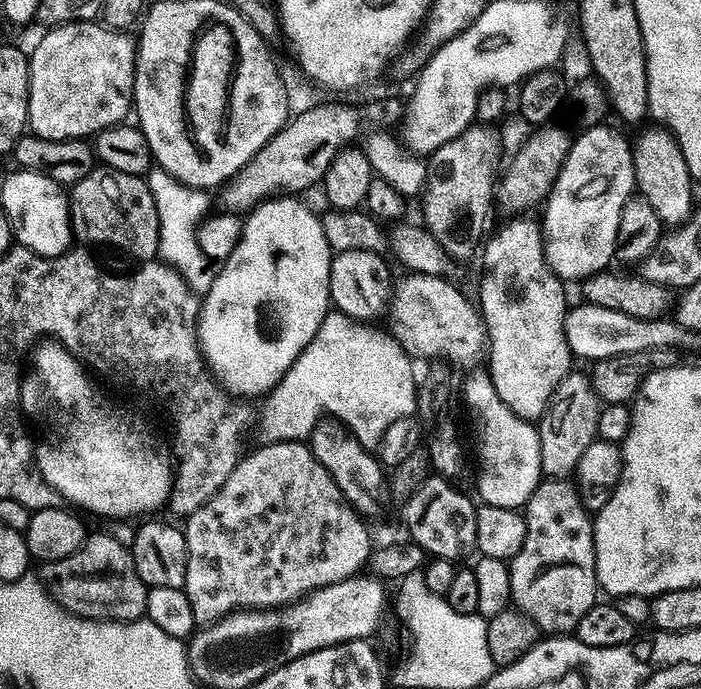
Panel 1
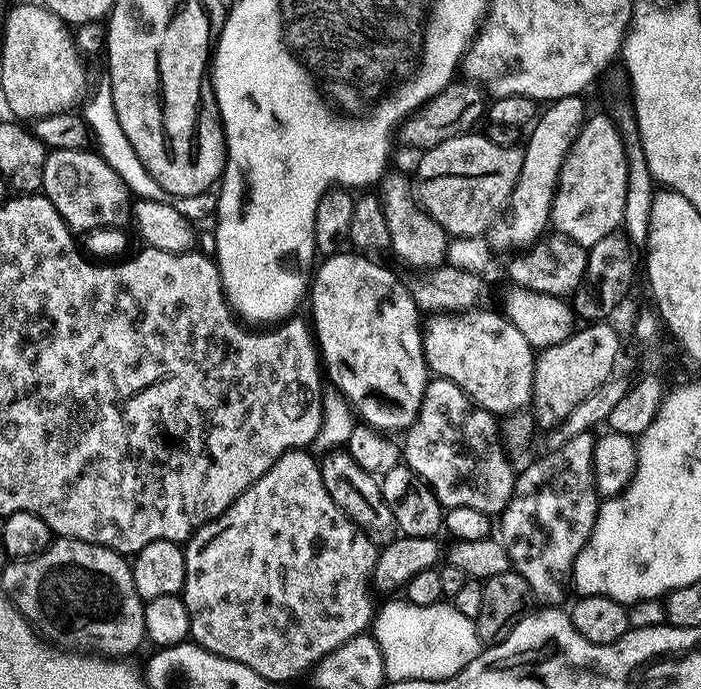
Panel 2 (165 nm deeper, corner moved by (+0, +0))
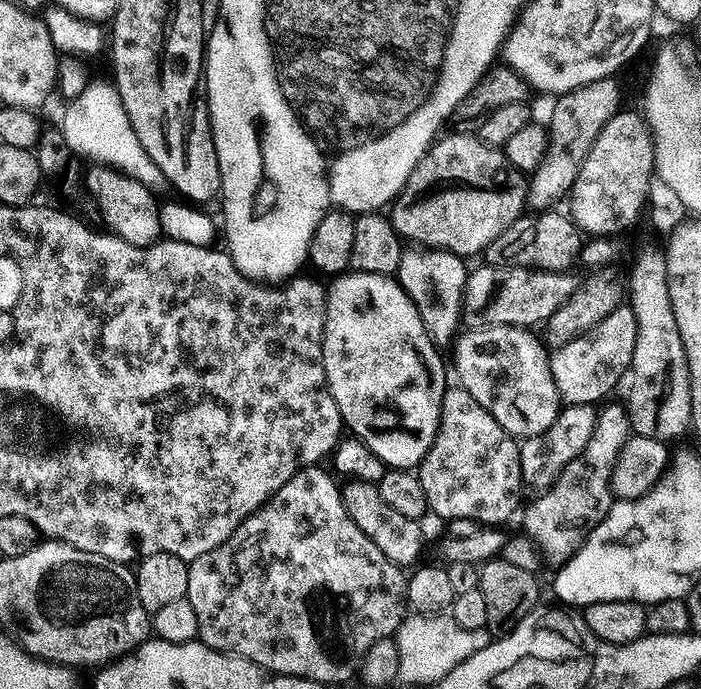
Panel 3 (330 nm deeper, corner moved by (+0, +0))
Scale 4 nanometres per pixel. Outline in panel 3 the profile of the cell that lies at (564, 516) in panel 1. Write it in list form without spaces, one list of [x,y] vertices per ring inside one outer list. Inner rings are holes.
[[[623,403],[607,404],[596,413],[596,425],[586,448],[561,470],[560,476],[549,488],[532,500],[536,508],[530,503],[527,505],[532,512],[527,508],[523,509],[523,531],[539,545],[549,565],[559,566],[570,559],[613,506],[612,471],[616,465],[616,455],[632,432],[632,424],[628,420],[628,409]]]

